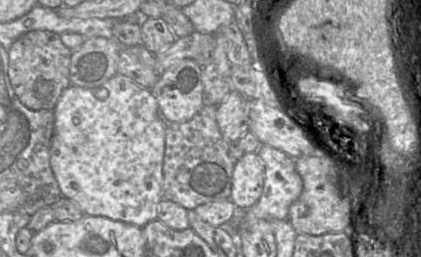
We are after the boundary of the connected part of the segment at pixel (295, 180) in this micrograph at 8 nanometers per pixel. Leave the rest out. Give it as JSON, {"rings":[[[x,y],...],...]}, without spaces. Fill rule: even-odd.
{"rings":[[[262,144],[256,153],[265,166],[265,182],[260,199],[245,211],[243,219],[246,223],[255,223],[259,220],[287,220],[290,206],[299,198],[303,190],[303,181],[296,170],[295,160],[266,144]]]}

